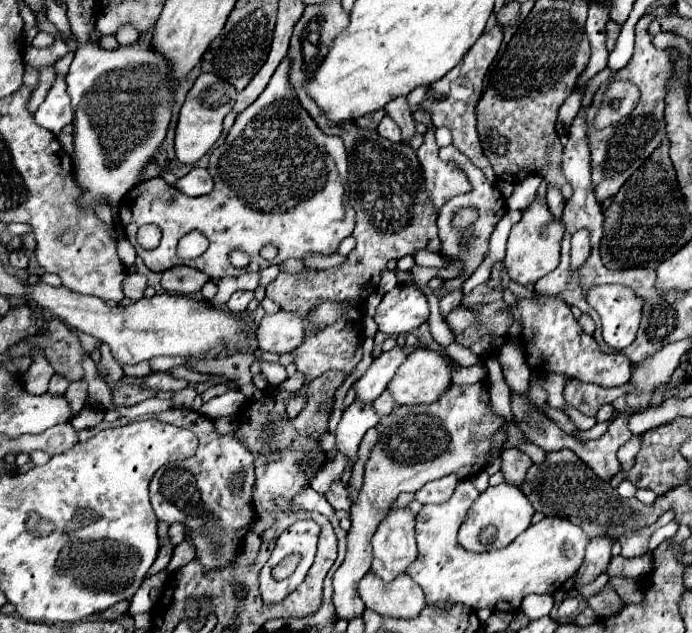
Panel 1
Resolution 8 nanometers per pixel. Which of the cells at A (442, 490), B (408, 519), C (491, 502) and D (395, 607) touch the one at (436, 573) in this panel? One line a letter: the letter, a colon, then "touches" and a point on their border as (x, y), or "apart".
A: touches (446, 501)
B: touches (416, 544)
C: touches (482, 551)
D: touches (419, 585)

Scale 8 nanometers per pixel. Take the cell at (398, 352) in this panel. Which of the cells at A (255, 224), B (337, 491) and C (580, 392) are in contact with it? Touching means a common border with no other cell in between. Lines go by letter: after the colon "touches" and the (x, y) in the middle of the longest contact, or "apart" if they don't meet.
A: apart
B: apart
C: apart

